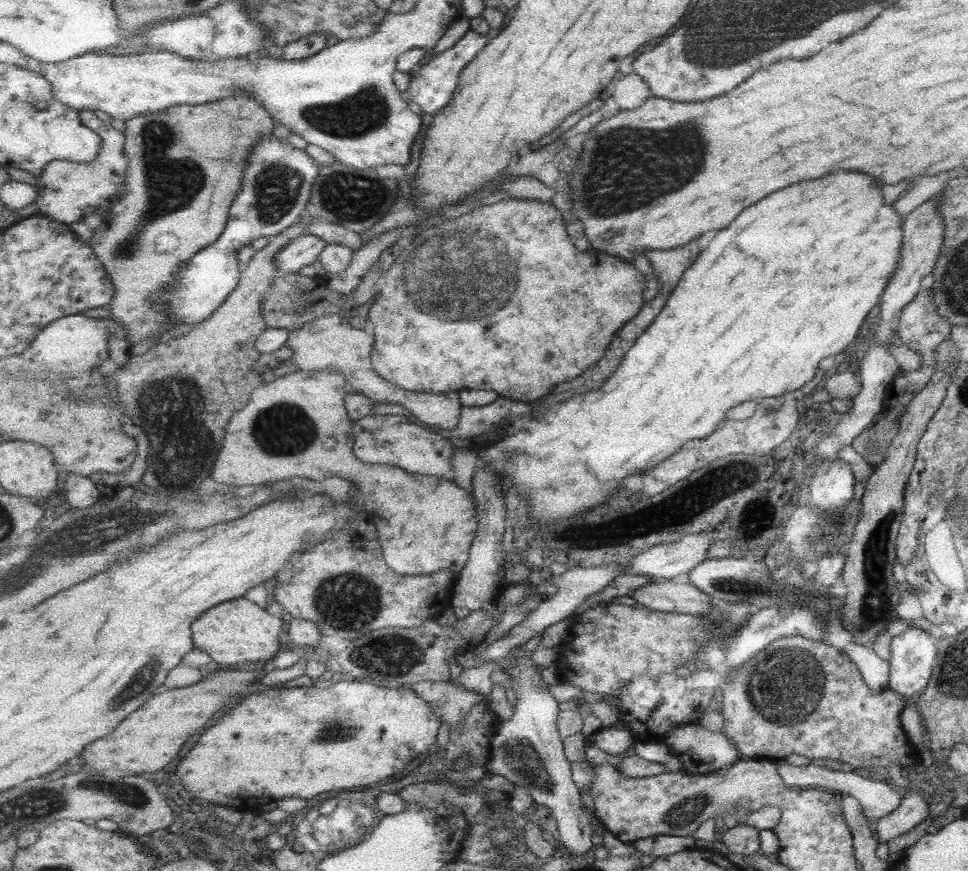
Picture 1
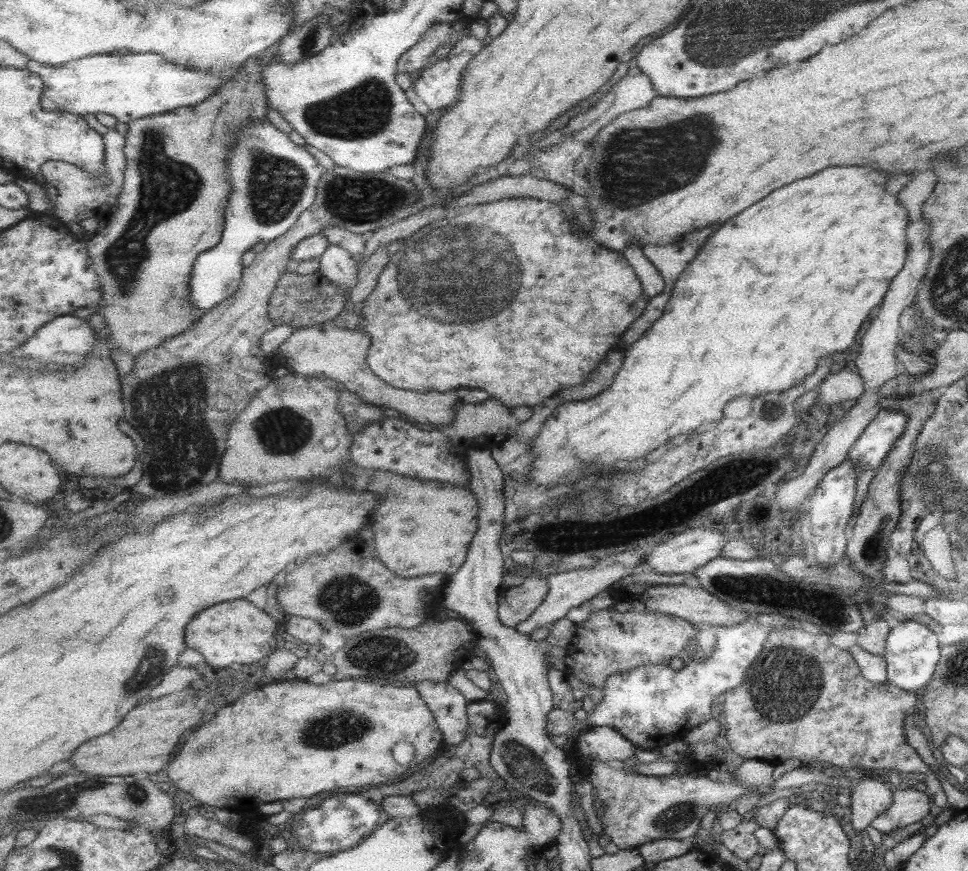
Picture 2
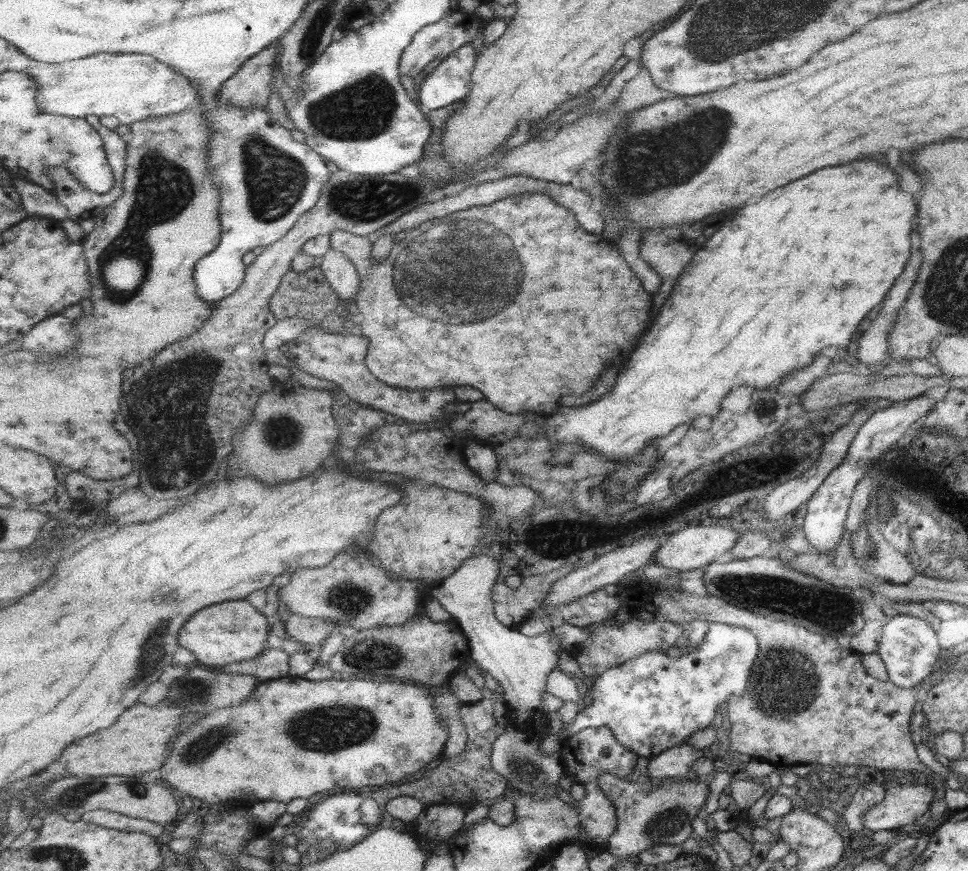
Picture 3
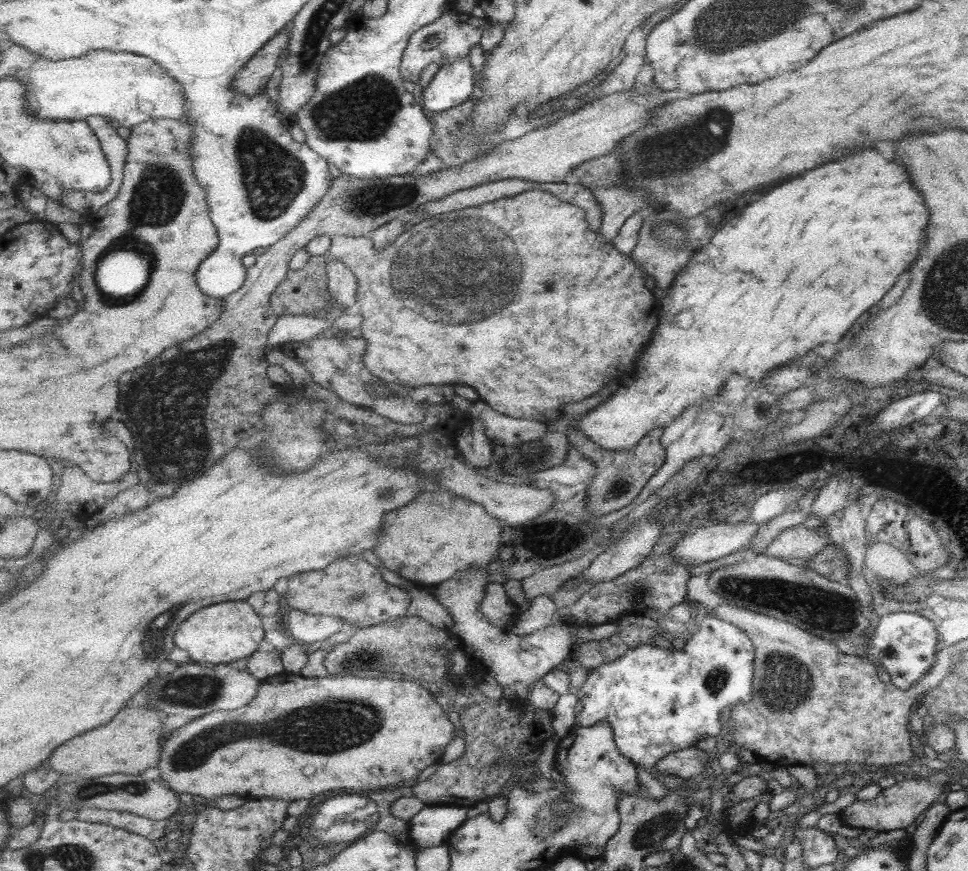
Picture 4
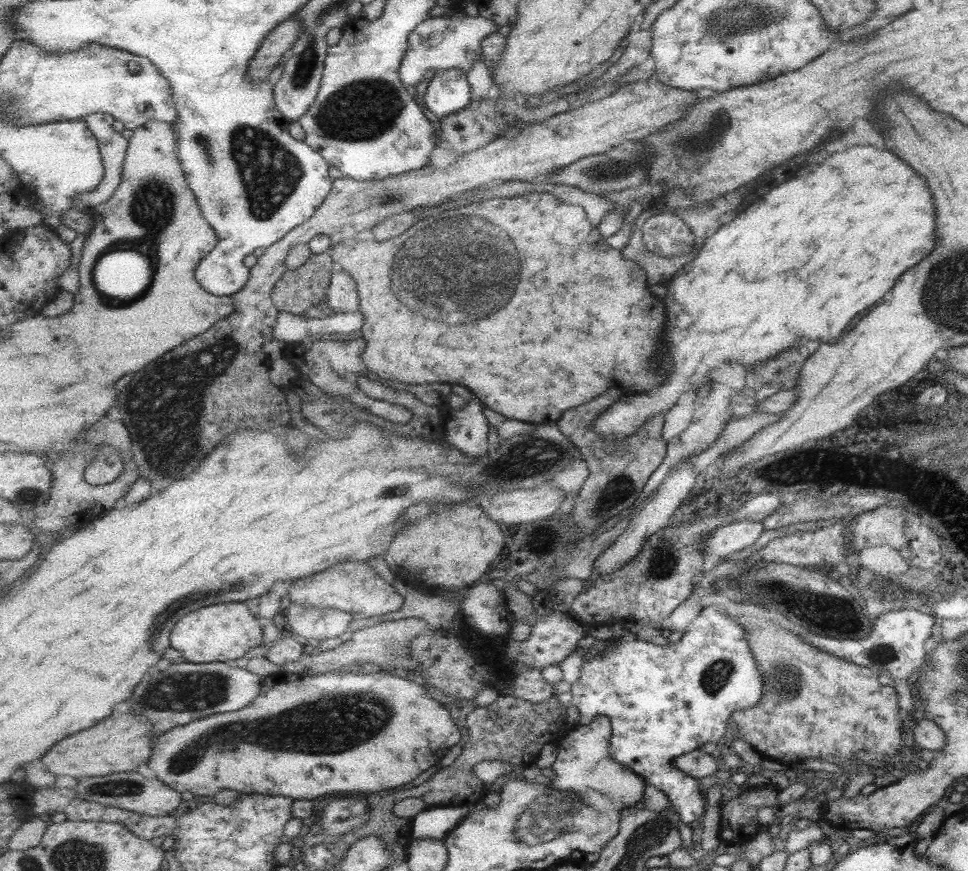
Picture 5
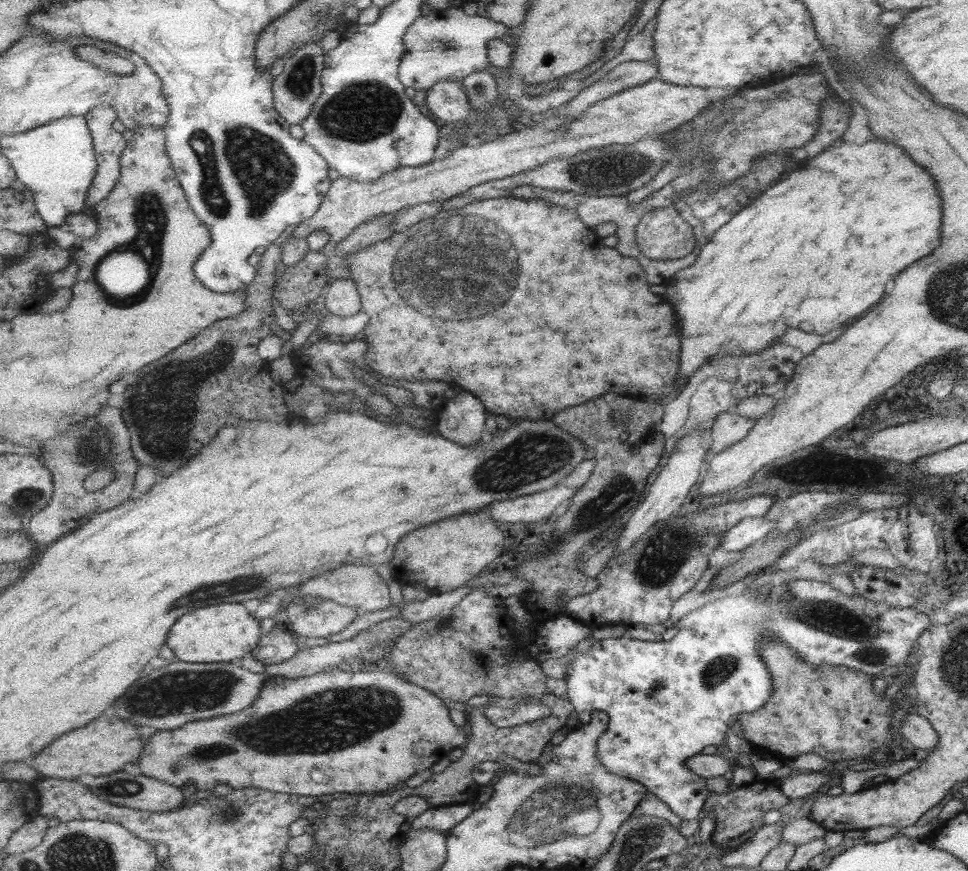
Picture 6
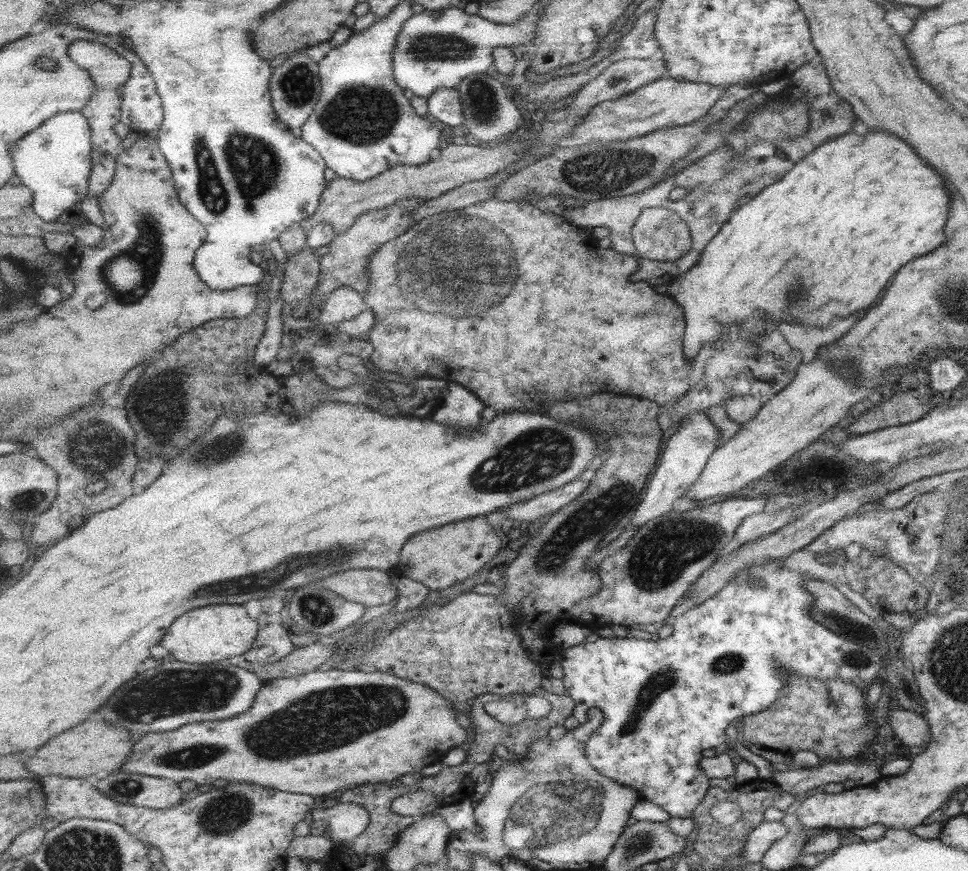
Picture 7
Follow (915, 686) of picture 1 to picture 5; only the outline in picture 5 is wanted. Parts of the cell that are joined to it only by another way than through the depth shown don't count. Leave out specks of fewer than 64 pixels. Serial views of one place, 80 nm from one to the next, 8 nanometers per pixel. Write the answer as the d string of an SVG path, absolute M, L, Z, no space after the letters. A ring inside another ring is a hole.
M912 609L899 611L889 611L880 615L872 622L872 629L865 639L849 640L833 638L829 635L798 633L798 635L814 646L817 651L828 652L832 657L840 658L845 662L853 662L859 666L866 666L877 676L881 671L889 672L898 696L898 707L905 710L908 714L913 713L913 702L911 701L911 690L907 680L915 670L921 668L921 664L926 662L925 640L930 635L931 626L935 623L933 615L927 615Z

